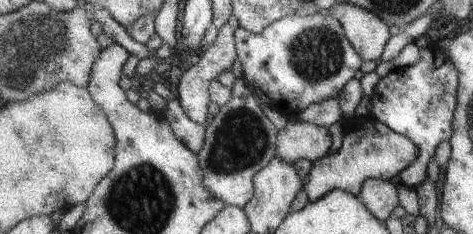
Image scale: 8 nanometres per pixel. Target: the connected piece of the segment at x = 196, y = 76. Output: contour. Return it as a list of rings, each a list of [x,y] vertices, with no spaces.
[[[225,25],[221,31],[219,31],[219,37],[217,41],[205,49],[201,53],[201,61],[191,67],[187,73],[183,73],[181,77],[181,85],[179,85],[179,101],[185,109],[185,113],[189,115],[189,119],[193,119],[195,123],[207,127],[207,119],[209,119],[209,103],[213,101],[211,97],[211,83],[219,77],[221,71],[231,71],[231,65],[233,61],[237,59],[237,49],[235,49],[235,29],[231,29],[229,25]]]

